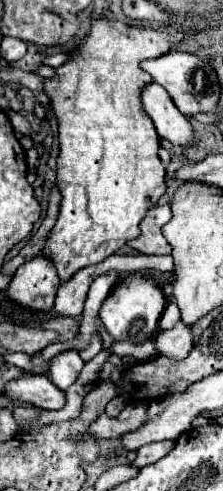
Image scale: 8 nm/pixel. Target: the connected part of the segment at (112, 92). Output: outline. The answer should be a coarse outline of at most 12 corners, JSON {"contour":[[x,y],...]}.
{"contour":[[93,20],[45,80],[61,282],[165,194],[139,62],[177,26]]}

